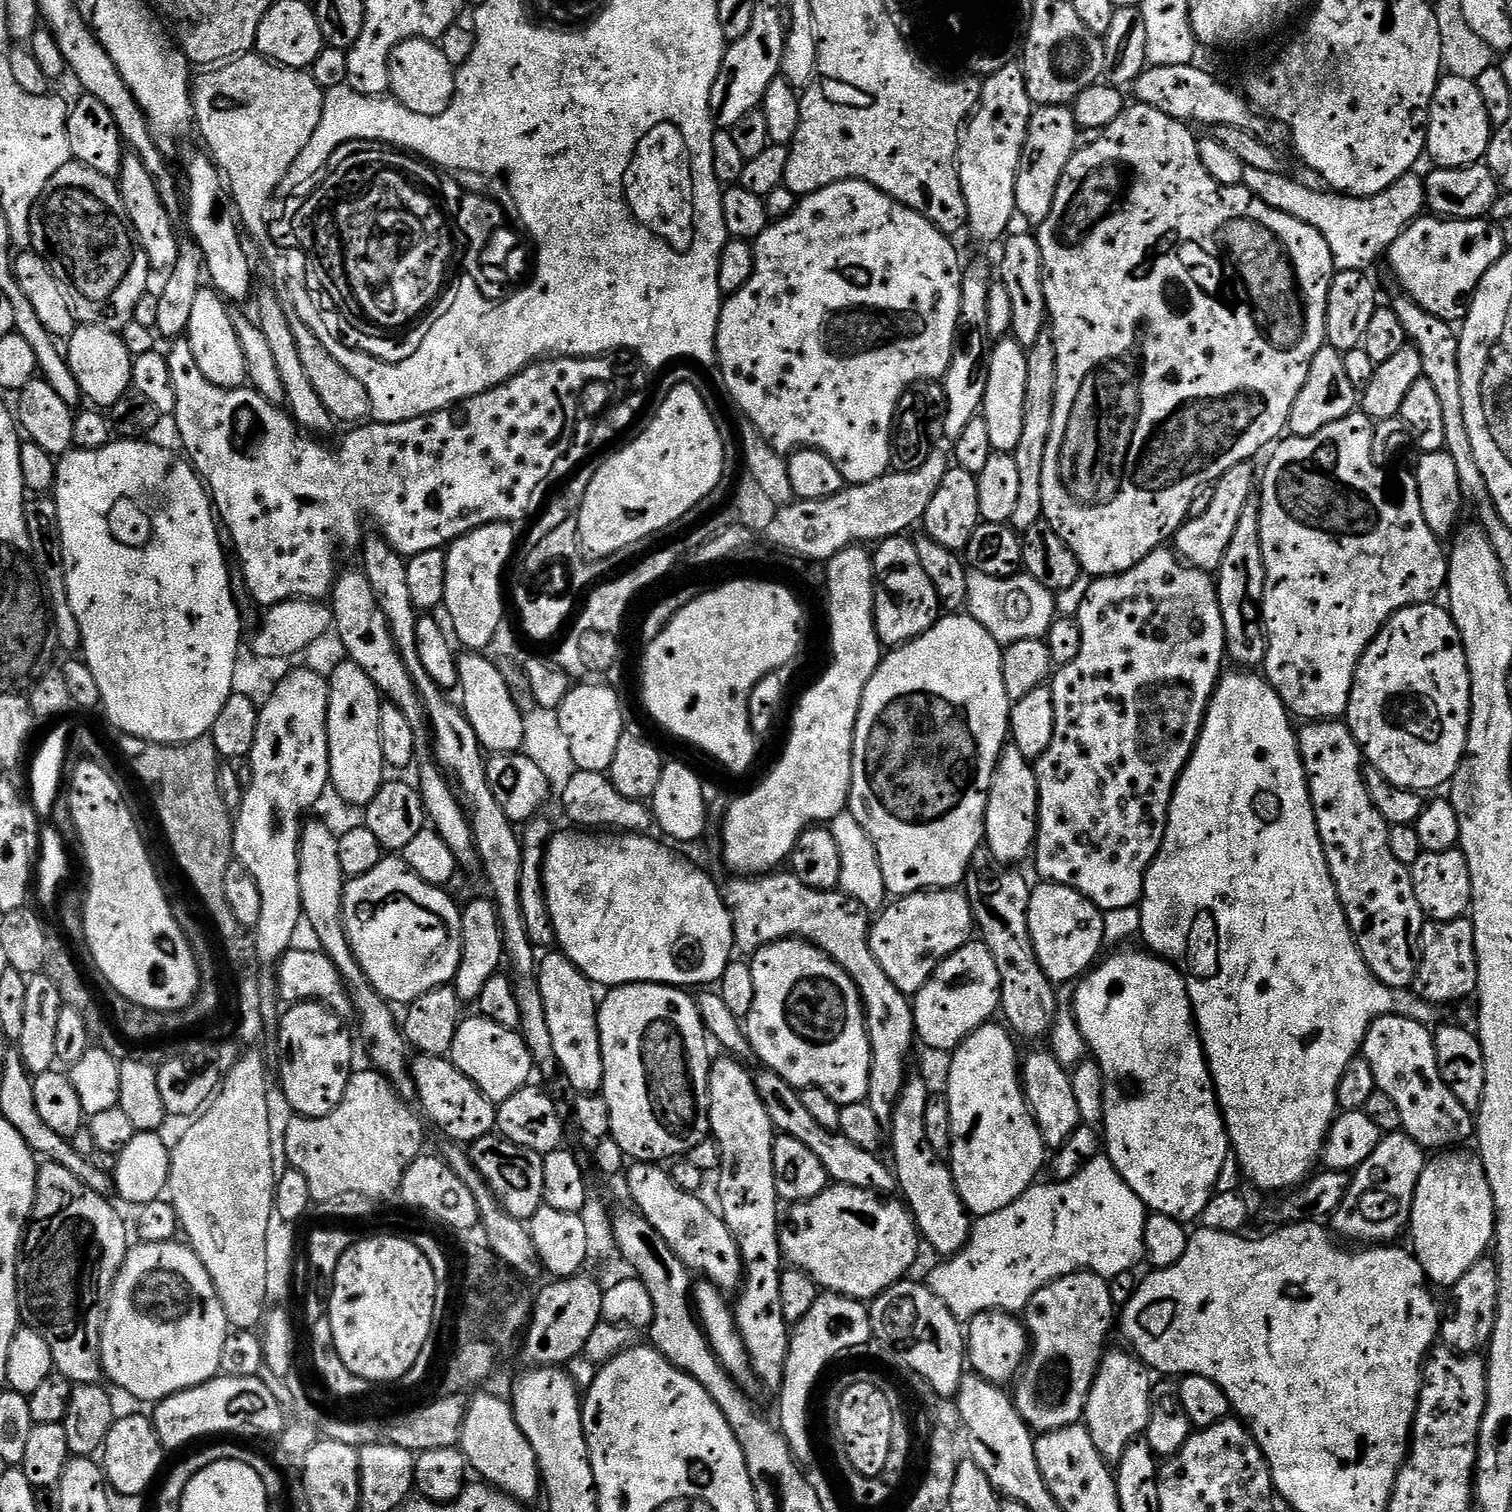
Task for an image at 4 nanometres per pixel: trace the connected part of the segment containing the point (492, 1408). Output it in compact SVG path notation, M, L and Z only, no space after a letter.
M484 1392L473 1400L467 1401L468 1412L464 1415L460 1443L458 1445L466 1459L469 1469L477 1472L483 1483L504 1493L510 1499L527 1506L532 1499L542 1492L540 1467L534 1454L534 1446L526 1442L526 1434L518 1426L512 1413L511 1403L500 1396L491 1396Z

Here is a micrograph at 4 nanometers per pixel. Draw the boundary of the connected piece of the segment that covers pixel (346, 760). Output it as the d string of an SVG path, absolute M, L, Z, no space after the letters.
M353 660L341 662L328 680L328 779L331 787L348 804L366 806L386 783L386 765L382 758L382 738L378 738L378 718L382 697L374 682L366 675L366 670Z

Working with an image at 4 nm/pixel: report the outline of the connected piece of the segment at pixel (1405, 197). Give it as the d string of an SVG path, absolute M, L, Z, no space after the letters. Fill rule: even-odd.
M1253 168L1244 170L1247 187L1268 206L1306 222L1326 238L1336 272L1369 271L1370 266L1379 256L1381 259L1387 253L1405 229L1423 215L1426 208L1424 180L1416 175L1414 172L1404 175L1377 195L1354 197L1331 190L1312 190L1288 178L1285 173L1271 174Z

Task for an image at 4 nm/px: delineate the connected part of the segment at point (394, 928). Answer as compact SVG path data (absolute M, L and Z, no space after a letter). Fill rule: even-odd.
M382 858L378 862L378 866L374 866L374 870L370 870L361 876L353 876L345 883L344 925L346 926L346 934L350 938L354 954L358 958L358 962L362 966L366 978L372 983L372 987L375 988L385 1000L391 1002L393 1005L410 1005L418 998L422 998L422 994L430 994L430 990L443 988L451 985L453 981L455 981L458 962L462 962L462 918L460 917L462 908L459 903L456 905L444 892L447 891L445 891L443 887L418 878L418 874L414 874L408 869L408 864L403 858Z

